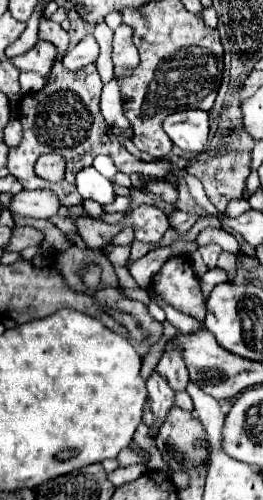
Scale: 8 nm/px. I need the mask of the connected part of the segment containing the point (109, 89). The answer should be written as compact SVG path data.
M115 79L103 85L101 113L103 113L105 121L111 127L119 127L119 129L129 129L131 131L129 119L123 117L123 107L121 107L121 97L119 97L119 85L115 83Z

